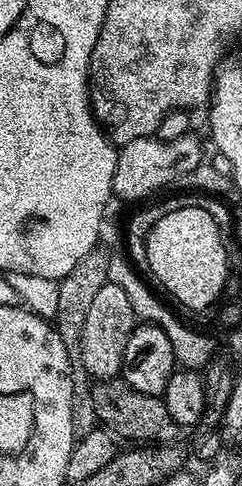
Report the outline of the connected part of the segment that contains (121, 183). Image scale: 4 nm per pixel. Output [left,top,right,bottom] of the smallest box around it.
[112,135,205,201]

